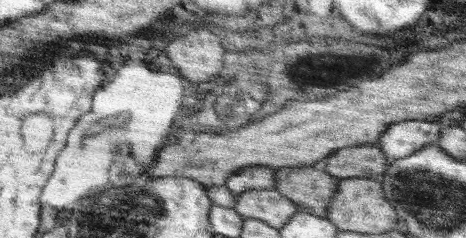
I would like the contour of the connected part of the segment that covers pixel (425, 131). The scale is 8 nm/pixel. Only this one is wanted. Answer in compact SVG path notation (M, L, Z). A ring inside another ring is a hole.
M426 120L392 124L378 137L378 148L391 160L406 157L426 145L435 144L442 129L440 123Z

